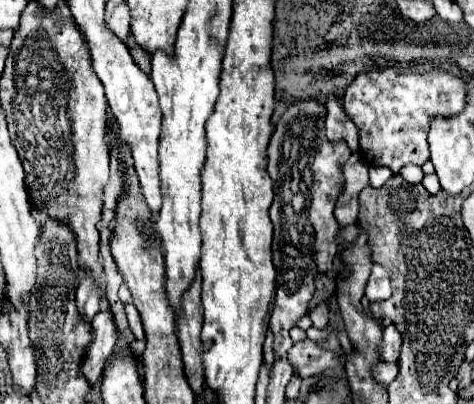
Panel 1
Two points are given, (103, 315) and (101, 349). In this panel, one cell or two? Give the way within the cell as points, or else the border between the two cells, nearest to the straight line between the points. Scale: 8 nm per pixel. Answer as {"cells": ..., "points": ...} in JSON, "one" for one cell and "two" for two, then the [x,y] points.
{"cells":"one","points":[[101,332]]}

